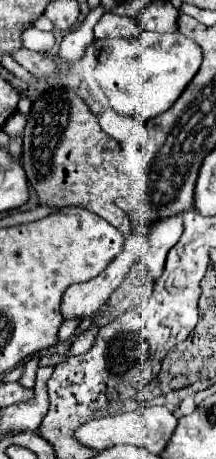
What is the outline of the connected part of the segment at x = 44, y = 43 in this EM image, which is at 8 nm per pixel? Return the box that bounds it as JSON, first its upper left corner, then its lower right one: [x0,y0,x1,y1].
[22,28,54,52]

